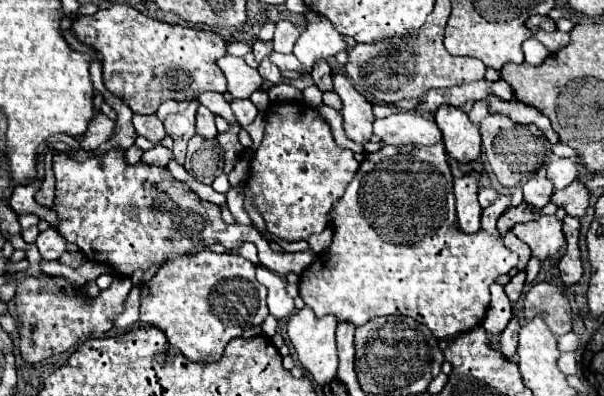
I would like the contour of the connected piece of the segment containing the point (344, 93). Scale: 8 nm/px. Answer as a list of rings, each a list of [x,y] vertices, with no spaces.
[[[334,73],[334,93],[342,99],[342,117],[344,117],[344,131],[346,137],[354,143],[368,143],[372,137],[372,103],[368,103],[354,87],[352,83],[342,75]]]

